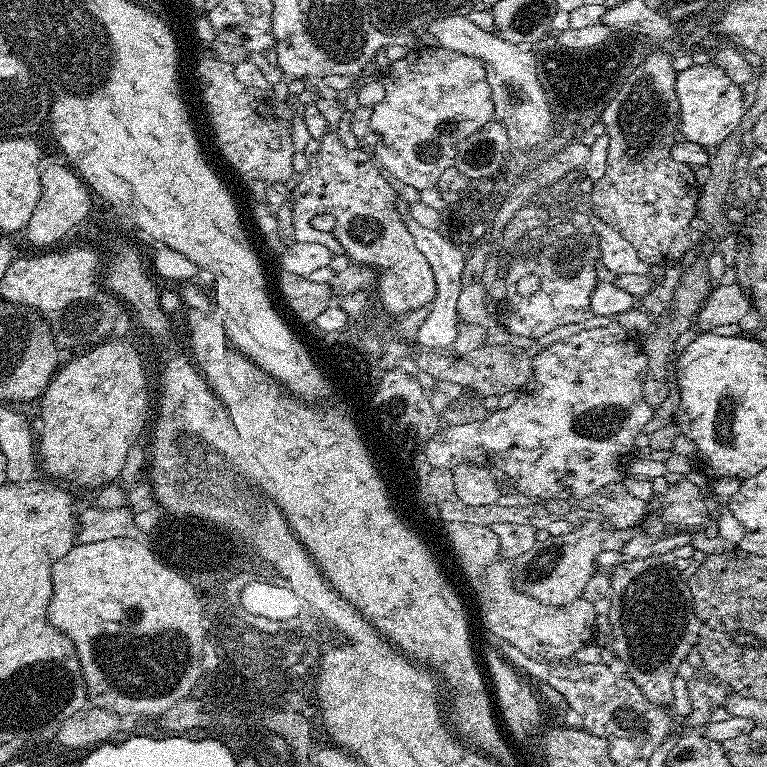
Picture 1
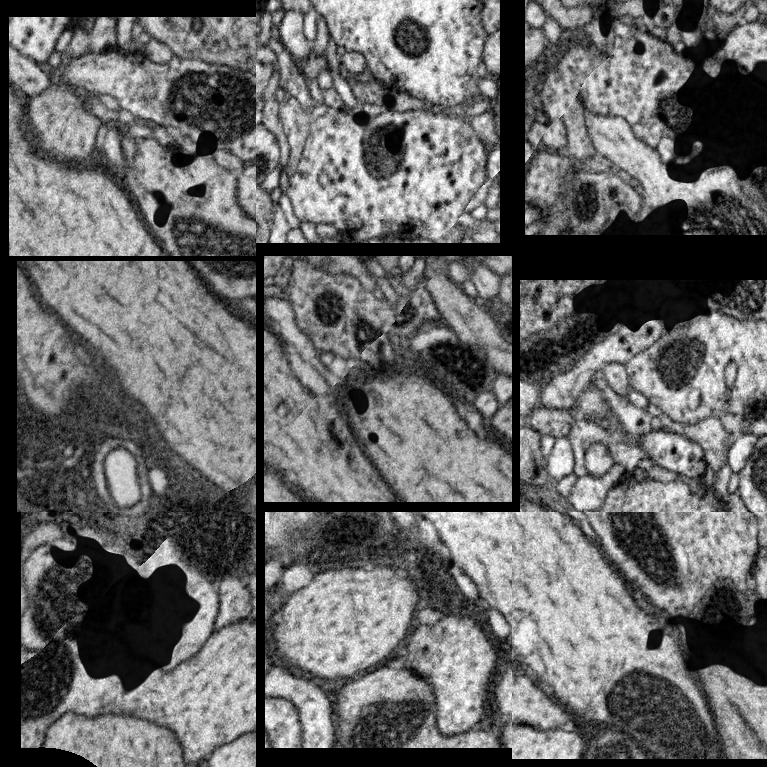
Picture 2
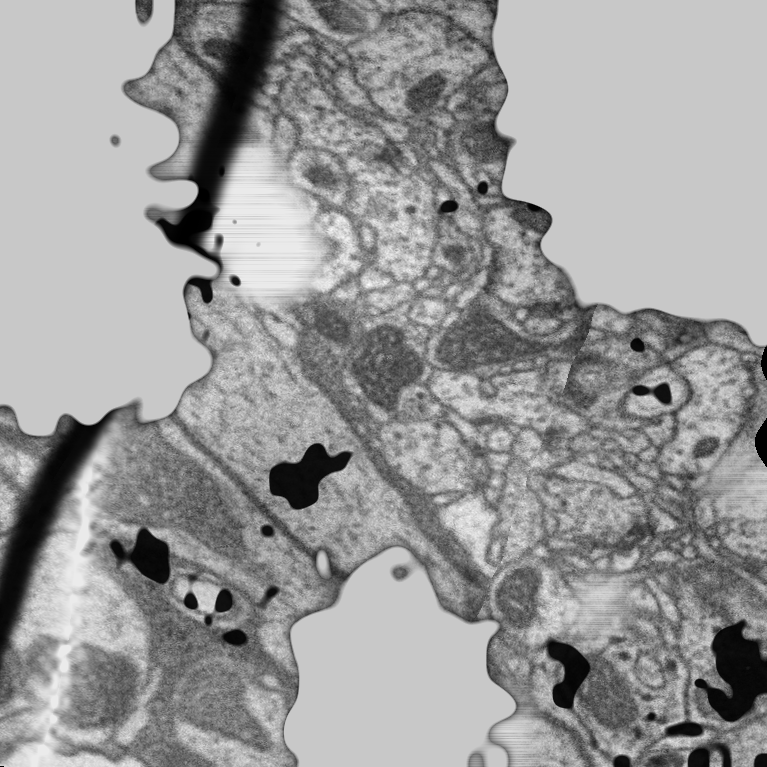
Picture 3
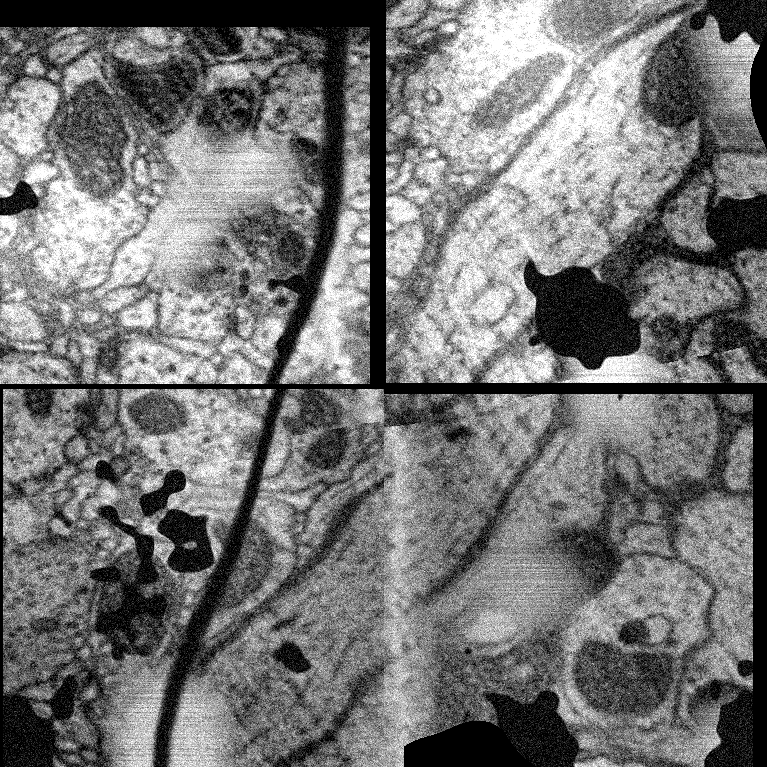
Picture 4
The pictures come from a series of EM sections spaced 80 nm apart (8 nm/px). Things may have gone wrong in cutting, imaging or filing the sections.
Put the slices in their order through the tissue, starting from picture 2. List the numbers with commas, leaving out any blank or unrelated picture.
2, 4, 1, 3

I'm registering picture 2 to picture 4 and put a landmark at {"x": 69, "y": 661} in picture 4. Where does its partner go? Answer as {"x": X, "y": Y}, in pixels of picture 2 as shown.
{"x": 157, "y": 41}

